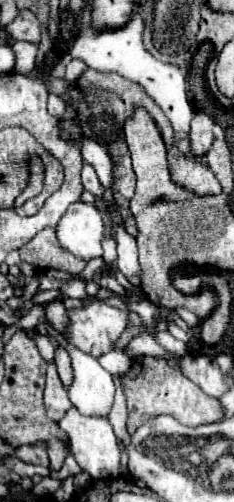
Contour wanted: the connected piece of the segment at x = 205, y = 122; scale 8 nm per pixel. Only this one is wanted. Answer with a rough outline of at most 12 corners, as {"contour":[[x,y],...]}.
{"contour":[[198,112],[190,128],[190,152],[204,156],[212,146],[214,120]]}

